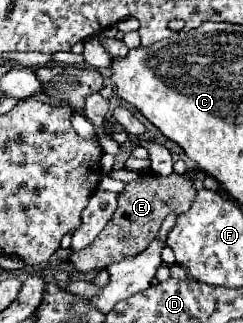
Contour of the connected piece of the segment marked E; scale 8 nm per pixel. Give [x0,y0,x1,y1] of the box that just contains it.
[70,172,196,272]

